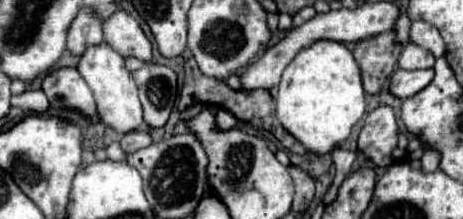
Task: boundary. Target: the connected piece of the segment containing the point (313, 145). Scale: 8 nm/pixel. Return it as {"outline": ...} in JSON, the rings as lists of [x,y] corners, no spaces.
{"outline":[[[317,41],[285,67],[275,101],[277,119],[309,153],[327,155],[349,137],[353,125],[363,117],[365,96],[361,71],[353,53],[337,41]]]}

